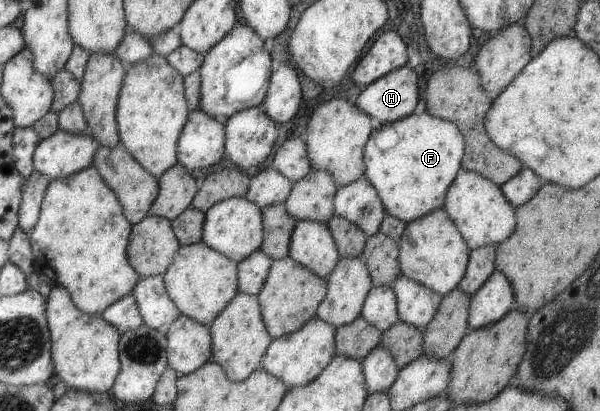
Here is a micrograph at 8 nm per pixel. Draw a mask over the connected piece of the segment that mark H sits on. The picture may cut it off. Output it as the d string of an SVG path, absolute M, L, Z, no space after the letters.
M402 65L370 83L356 97L354 104L375 124L385 124L411 115L417 102L416 73Z

